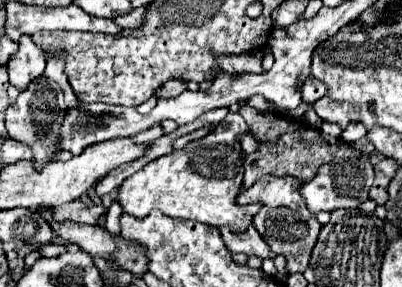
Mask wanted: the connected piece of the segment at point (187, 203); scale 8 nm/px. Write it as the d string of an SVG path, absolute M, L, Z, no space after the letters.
M229 112L227 118L205 138L189 142L179 152L151 160L145 168L123 180L117 188L117 202L135 218L143 218L151 210L161 210L171 218L189 218L217 228L227 226L231 232L243 232L257 212L253 206L241 208L235 204L243 184L245 160L235 136L245 134L247 130L249 126L245 124L243 116L239 112Z

